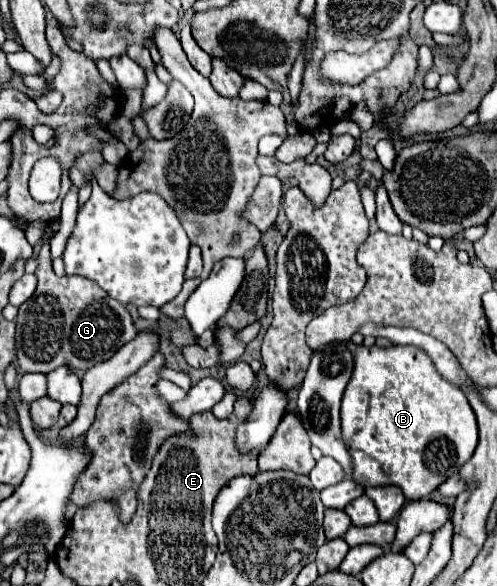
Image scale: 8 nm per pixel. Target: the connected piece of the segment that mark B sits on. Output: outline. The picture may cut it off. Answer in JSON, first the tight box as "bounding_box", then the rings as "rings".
{"bounding_box":[341,345,477,499],"rings":[[[347,345],[347,349],[353,355],[355,367],[341,403],[341,429],[343,441],[353,457],[353,479],[363,487],[397,485],[407,499],[427,497],[447,477],[459,473],[477,447],[477,421],[465,393],[459,393],[459,389],[443,381],[421,349],[407,345]]]}

